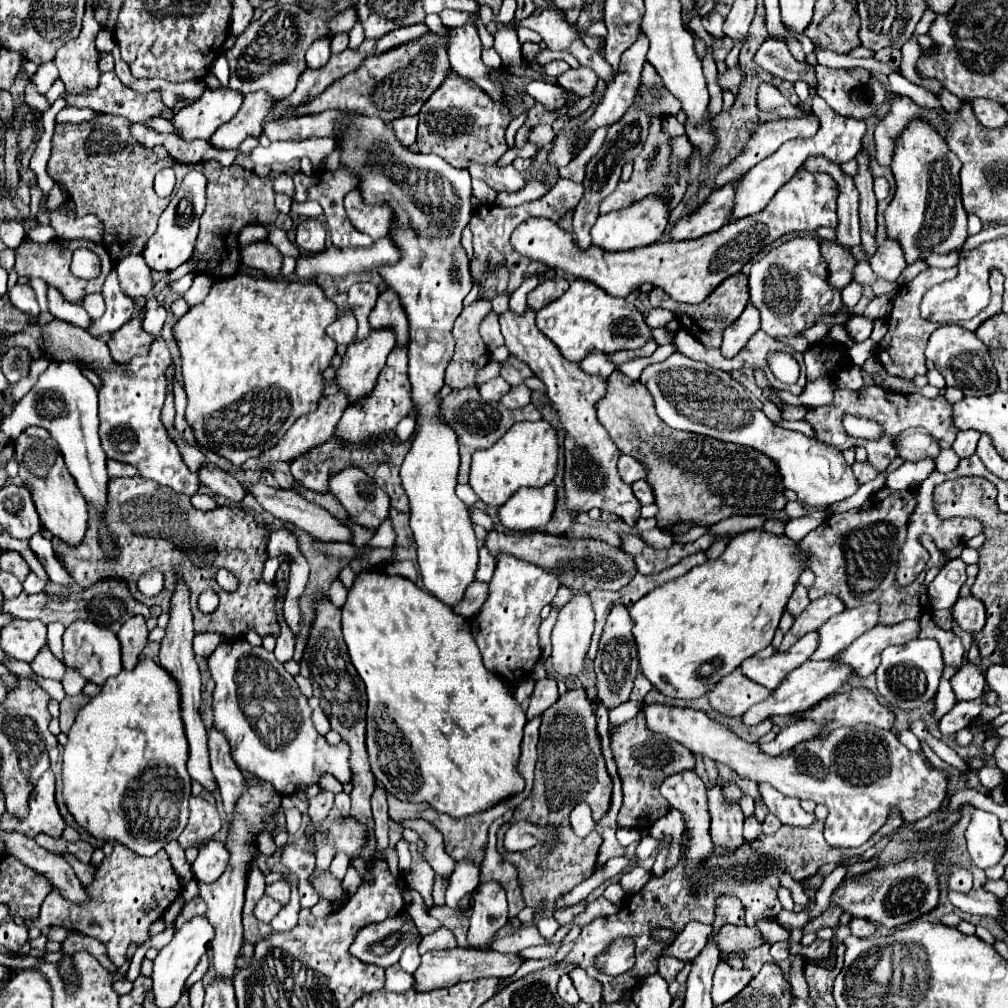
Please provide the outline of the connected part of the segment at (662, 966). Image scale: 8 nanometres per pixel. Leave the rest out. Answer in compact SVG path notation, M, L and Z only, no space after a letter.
M662 956L662 958L658 960L658 974L660 974L666 982L672 982L682 968L684 968L684 962L678 960L678 958Z

